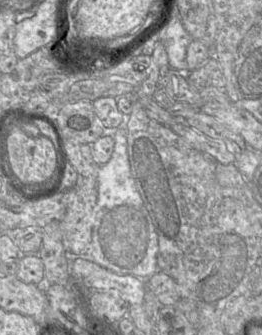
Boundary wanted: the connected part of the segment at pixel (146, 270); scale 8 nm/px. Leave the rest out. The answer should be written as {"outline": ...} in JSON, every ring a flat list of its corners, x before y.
{"outline":[[118,127,113,138,114,150,111,158,107,163,101,165,96,180,97,202,93,209,91,243,84,255,71,256,71,258,84,257,116,274,131,275,141,280,148,280,159,270,157,266,158,237,131,173,125,128]]}

